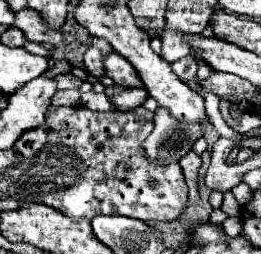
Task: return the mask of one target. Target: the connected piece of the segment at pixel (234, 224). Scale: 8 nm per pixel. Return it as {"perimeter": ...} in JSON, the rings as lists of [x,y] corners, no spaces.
{"perimeter":[[[228,217],[221,225],[226,236],[236,237],[242,231],[243,220],[240,217]]]}

